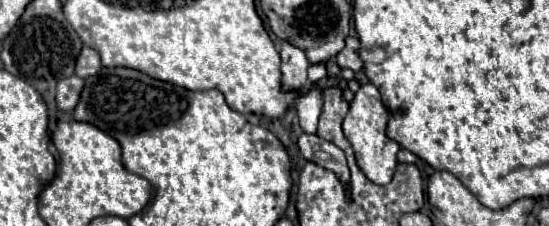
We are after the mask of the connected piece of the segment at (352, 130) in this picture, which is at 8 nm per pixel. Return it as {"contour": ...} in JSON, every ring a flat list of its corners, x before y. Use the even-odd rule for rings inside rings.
{"contour":[[363,84,359,88,359,92,355,94,355,98,349,106,349,112,343,120,343,132,355,150,357,164,363,170,363,174,375,184,389,184,395,174,395,168,397,168,399,144,393,142,391,138,387,138,387,134,385,134,387,118,389,118,389,112,381,102,379,90,373,84]]}

